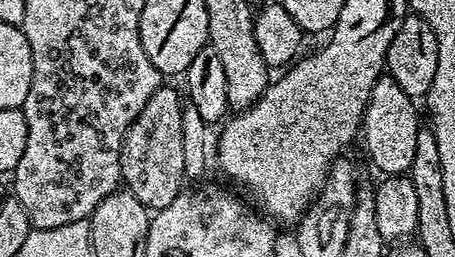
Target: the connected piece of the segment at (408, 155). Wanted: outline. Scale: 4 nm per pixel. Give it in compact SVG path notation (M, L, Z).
M382 76L375 84L375 88L371 88L371 96L367 100L367 108L361 121L360 137L365 138L365 150L369 153L374 168L382 170L380 172L382 175L408 175L411 160L415 160L415 136L419 136L419 132L423 129L422 123L417 123L417 106L418 103L409 98L407 92L403 92L403 88L399 88L399 84L395 84L395 80L388 76Z

